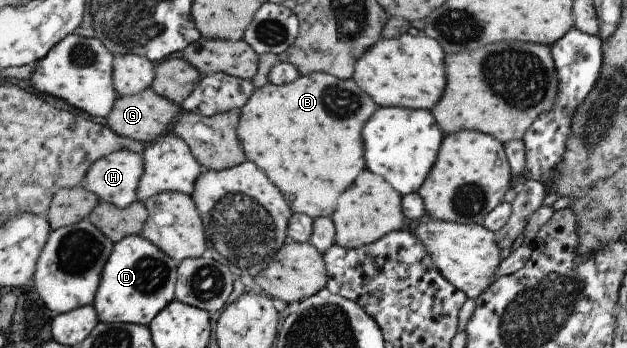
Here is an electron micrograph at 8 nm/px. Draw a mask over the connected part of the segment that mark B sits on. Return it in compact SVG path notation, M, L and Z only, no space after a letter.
M328 73L298 75L292 82L275 85L266 83L254 88L239 109L236 125L237 141L245 160L253 162L270 182L280 190L292 213L302 213L311 219L329 217L339 194L347 189L360 173L361 126L377 109L374 101L350 78L340 80Z

